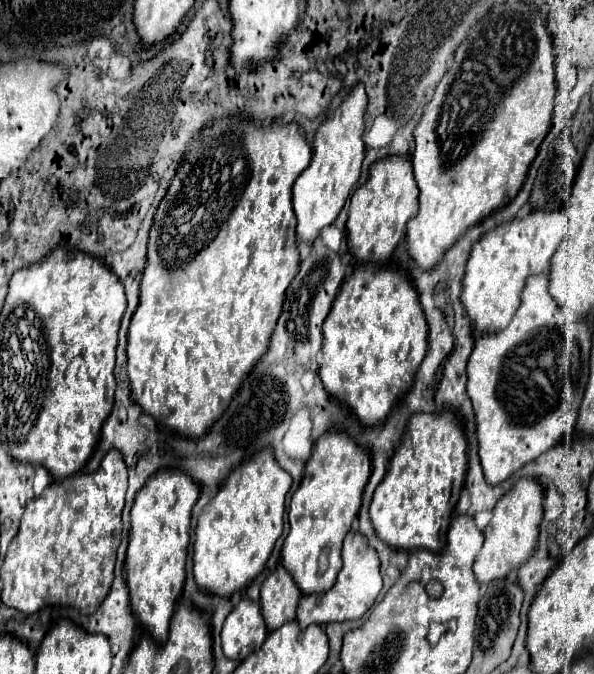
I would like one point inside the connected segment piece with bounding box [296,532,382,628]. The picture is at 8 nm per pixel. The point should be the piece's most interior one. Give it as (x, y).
(359, 583)

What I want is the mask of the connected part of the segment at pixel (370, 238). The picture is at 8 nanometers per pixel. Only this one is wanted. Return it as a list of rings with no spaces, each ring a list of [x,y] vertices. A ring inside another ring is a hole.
[[[390,156],[372,164],[368,180],[352,194],[346,224],[346,238],[360,262],[386,264],[396,244],[402,240],[406,222],[418,210],[418,186],[408,156]]]

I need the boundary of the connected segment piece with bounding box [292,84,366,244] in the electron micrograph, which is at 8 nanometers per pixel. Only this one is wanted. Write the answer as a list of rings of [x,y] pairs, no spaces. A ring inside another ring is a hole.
[[[356,84],[350,94],[342,100],[342,104],[328,114],[328,118],[320,124],[314,136],[314,154],[310,166],[298,176],[294,182],[292,190],[292,208],[298,220],[298,242],[300,244],[310,244],[322,228],[330,226],[344,202],[350,196],[352,186],[360,178],[360,168],[364,160],[366,146],[362,142],[362,132],[364,132],[364,114],[366,114],[366,90],[364,84]]]

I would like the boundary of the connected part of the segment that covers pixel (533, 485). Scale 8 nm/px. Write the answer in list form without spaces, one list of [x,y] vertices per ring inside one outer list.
[[[520,478],[512,486],[512,490],[508,490],[498,500],[498,504],[494,506],[492,520],[484,528],[484,546],[474,560],[474,574],[480,584],[504,578],[512,568],[518,568],[532,556],[542,524],[542,504],[544,504],[544,488],[534,478]]]

